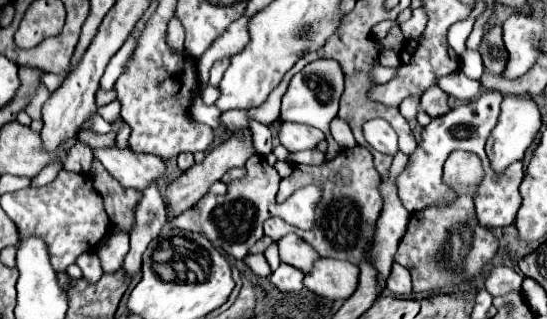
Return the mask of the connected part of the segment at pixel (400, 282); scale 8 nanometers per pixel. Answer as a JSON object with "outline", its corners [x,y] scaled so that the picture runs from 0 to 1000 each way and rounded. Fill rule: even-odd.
{"outline":[[[718,824],[715,862],[707,868],[707,906],[715,918],[722,918],[722,925],[751,918],[751,862],[748,862],[748,850],[737,831]]]}

